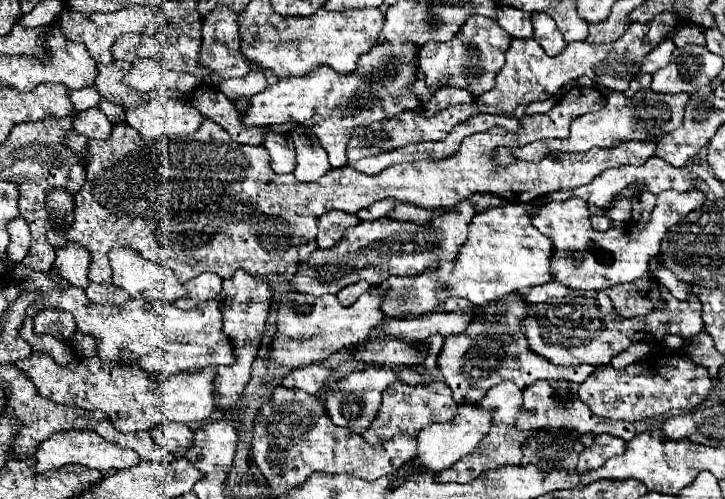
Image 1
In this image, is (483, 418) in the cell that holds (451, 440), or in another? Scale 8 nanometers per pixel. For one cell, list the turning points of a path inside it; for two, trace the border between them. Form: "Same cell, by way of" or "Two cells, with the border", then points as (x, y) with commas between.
Same cell, by way of (453, 438)

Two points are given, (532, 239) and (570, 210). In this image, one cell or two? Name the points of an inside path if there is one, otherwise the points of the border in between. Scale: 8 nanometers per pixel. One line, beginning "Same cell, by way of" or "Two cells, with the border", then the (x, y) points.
Two cells, with the border (523, 204), (525, 206), (525, 213), (529, 216), (532, 226), (535, 226), (552, 243), (553, 250), (549, 261), (549, 265), (553, 276), (553, 281)

